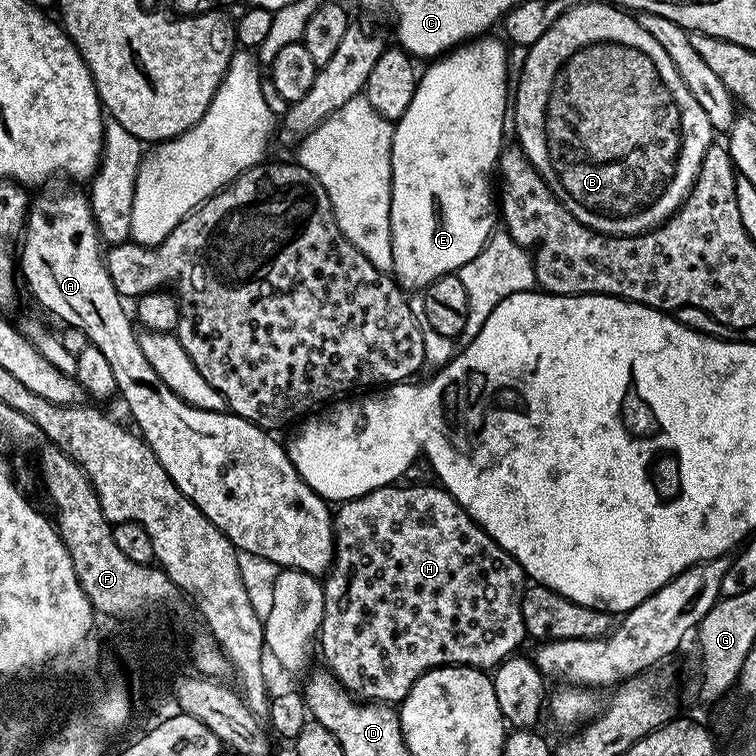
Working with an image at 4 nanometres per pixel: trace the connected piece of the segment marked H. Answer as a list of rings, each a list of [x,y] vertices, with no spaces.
[[[412,484],[409,488],[400,488],[401,486],[376,488],[356,500],[341,503],[334,512],[332,534],[336,537],[336,550],[332,557],[332,567],[322,580],[324,617],[318,633],[318,652],[320,648],[321,654],[324,655],[323,667],[336,677],[340,687],[361,702],[395,705],[407,696],[413,682],[423,672],[429,672],[432,668],[463,666],[481,670],[495,669],[496,665],[507,660],[519,649],[516,647],[526,640],[520,605],[520,596],[526,587],[523,566],[506,550],[502,550],[502,546],[498,546],[498,542],[494,542],[494,538],[490,538],[490,534],[484,532],[483,528],[469,516],[468,511],[444,487],[432,484]]]

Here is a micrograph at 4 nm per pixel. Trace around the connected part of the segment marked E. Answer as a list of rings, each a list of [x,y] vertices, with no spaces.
[[[485,34],[475,40],[467,41],[449,51],[447,54],[433,59],[428,69],[423,69],[418,86],[414,90],[414,102],[410,102],[406,114],[395,121],[392,130],[392,197],[390,198],[390,234],[394,250],[394,266],[392,272],[401,289],[427,288],[434,278],[442,278],[459,273],[460,267],[470,258],[474,258],[484,248],[484,243],[494,231],[492,219],[497,219],[498,212],[494,207],[494,173],[504,141],[504,115],[510,112],[510,84],[508,88],[508,64],[510,65],[510,48],[503,39],[495,40],[492,34]]]

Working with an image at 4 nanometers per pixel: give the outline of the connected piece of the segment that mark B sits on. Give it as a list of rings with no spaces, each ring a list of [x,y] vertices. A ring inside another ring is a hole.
[[[577,3],[570,9],[538,42],[534,42],[525,51],[522,61],[524,69],[520,72],[520,85],[514,88],[514,116],[516,112],[516,136],[518,146],[523,149],[528,161],[538,170],[538,174],[546,182],[546,186],[570,210],[578,222],[582,222],[592,232],[600,232],[603,236],[641,236],[657,228],[665,220],[669,220],[684,204],[684,199],[692,192],[700,173],[704,155],[714,143],[712,136],[712,120],[700,100],[688,89],[682,73],[676,69],[672,56],[660,45],[658,37],[652,30],[638,26],[636,16],[629,14],[623,7],[611,8],[608,4]]]

